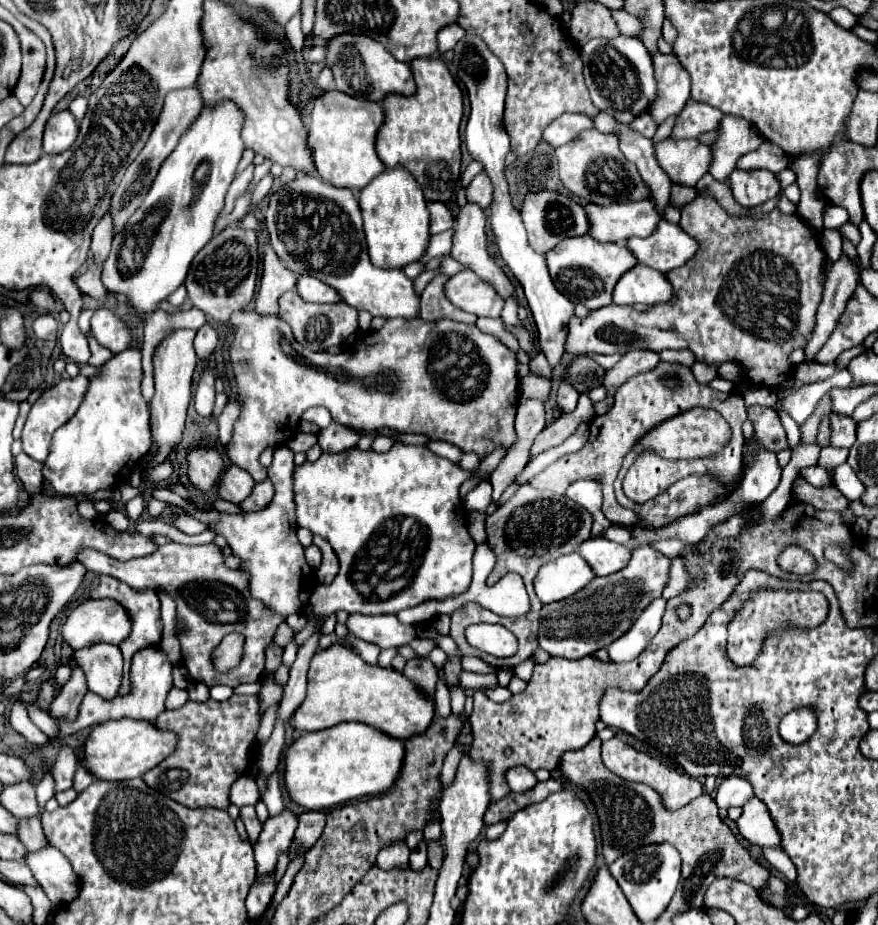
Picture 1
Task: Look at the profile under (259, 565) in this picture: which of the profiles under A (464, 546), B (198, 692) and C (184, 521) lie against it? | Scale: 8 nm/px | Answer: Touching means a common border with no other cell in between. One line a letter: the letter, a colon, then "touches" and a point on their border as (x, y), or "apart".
A: touches (293, 496)
B: apart
C: touches (194, 517)

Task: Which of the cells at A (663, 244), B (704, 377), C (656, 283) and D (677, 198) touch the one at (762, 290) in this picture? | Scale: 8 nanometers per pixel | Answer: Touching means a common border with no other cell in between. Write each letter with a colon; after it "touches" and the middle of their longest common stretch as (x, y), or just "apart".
A: touches (694, 240)
B: touches (706, 363)
C: touches (673, 292)
D: touches (689, 202)

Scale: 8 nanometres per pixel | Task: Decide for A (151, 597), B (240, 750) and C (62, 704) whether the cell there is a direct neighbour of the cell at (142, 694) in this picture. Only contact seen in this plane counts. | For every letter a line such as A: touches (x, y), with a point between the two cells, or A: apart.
A: touches (129, 685)
B: touches (159, 714)
C: touches (77, 711)

